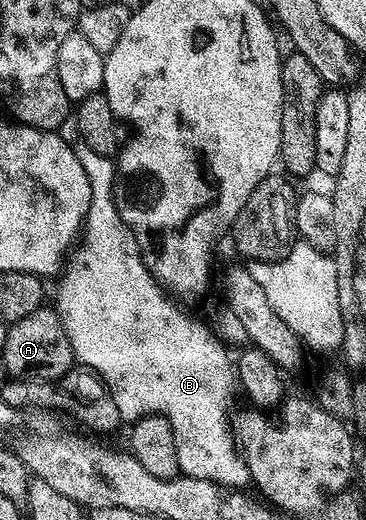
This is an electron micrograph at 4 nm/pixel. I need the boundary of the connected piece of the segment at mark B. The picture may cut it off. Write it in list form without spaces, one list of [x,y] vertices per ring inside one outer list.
[[[83,145],[76,147],[76,156],[78,161],[82,161],[82,169],[86,169],[86,177],[90,181],[90,209],[82,229],[80,252],[79,247],[75,252],[76,264],[73,267],[71,264],[63,272],[55,303],[70,337],[75,362],[99,376],[108,388],[108,396],[117,406],[121,420],[135,421],[144,415],[167,415],[174,429],[174,449],[178,449],[181,476],[202,478],[227,488],[240,485],[236,483],[248,479],[248,470],[232,441],[230,409],[227,408],[228,394],[232,387],[234,389],[233,356],[227,355],[225,344],[216,339],[209,324],[203,318],[187,315],[175,303],[175,298],[168,299],[169,292],[148,271],[140,256],[138,241],[120,216],[116,204],[118,176],[115,162]]]

